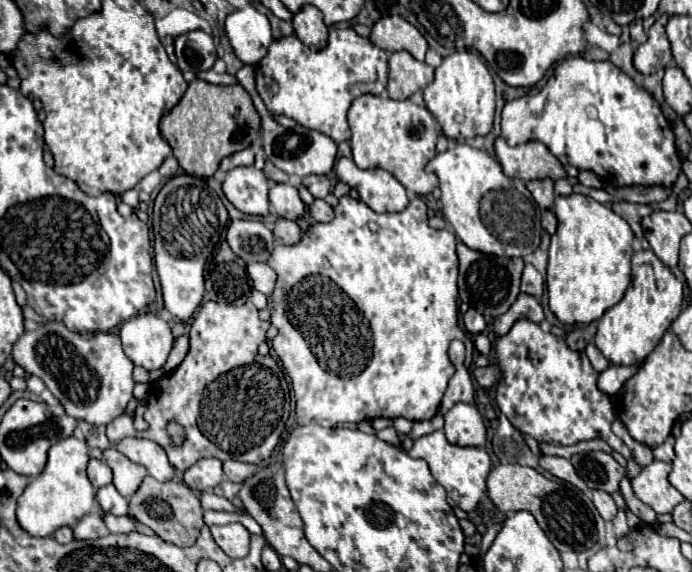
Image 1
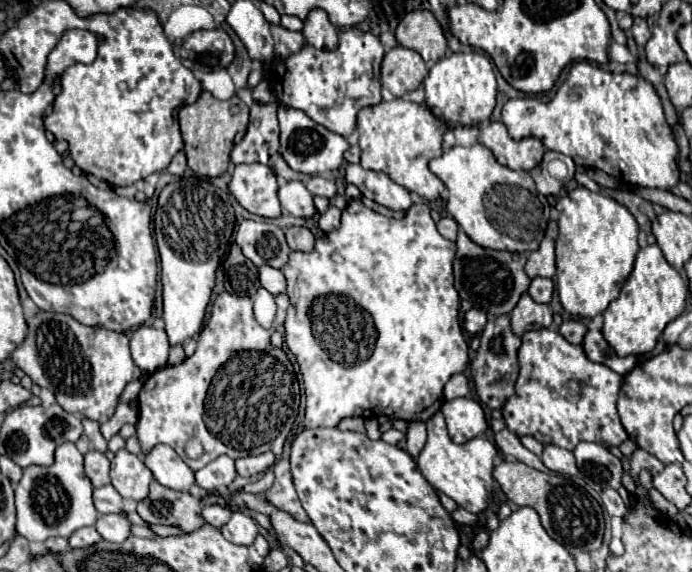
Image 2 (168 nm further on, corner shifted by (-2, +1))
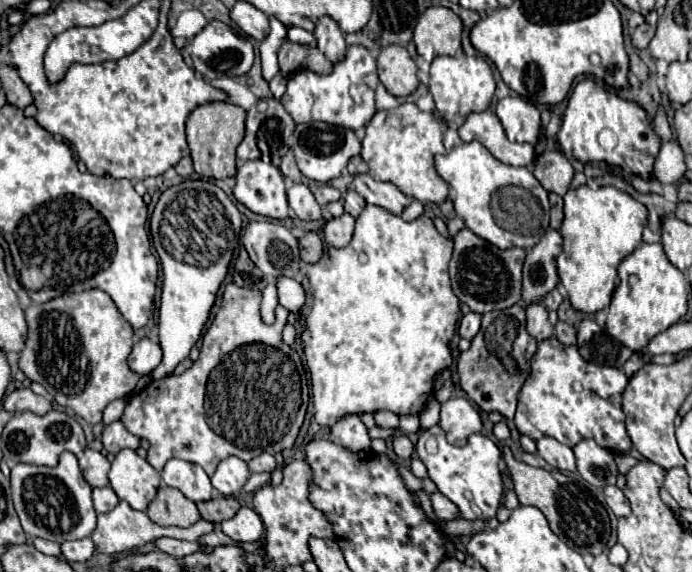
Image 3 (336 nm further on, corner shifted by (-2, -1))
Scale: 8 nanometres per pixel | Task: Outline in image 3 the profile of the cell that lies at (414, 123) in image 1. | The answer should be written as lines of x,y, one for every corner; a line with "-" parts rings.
401,103
395,109
377,111
367,123
361,157
369,165
369,175
377,181
397,185
407,197
437,205
447,199
449,185
437,175
433,165
433,155
437,153
445,153
441,125
433,113
421,111
415,103

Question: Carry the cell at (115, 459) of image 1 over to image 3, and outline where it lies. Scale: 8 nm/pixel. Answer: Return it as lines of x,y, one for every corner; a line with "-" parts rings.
123,449
115,455
113,463
111,463
111,469
109,469
109,485
111,489
117,493
119,499
127,501
133,509
139,509
139,511
145,511
147,505
153,501
155,493
157,493
157,487
161,485
161,477
159,473
143,459
139,457
135,451
131,449

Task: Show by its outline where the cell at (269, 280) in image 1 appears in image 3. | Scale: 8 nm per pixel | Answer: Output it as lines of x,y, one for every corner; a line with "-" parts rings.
277,277
277,295
279,303
293,313
297,313
305,303
303,287
291,277

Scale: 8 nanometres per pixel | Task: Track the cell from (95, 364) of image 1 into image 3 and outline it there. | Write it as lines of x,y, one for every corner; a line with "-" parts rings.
91,289
61,295
43,305
29,305
25,321
29,337
21,351
19,369
27,379
41,383
61,407
71,407
75,415
91,425
101,421
103,409
111,401
131,395
141,379
127,365
133,347
133,329
119,315
107,293

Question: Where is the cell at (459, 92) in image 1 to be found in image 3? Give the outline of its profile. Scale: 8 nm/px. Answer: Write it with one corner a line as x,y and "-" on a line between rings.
465,53
453,55
453,57
439,57
431,63
431,81
429,81
429,93
433,95
437,113
444,120
448,120
448,114
455,113
461,117
467,117
469,113
483,113
495,93
495,79
489,63
483,57
467,57

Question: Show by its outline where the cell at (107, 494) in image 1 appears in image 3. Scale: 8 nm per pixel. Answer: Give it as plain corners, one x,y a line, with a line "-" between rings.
101,487
101,489
93,489
93,503
97,513
105,513
111,511
119,503
119,499
111,487

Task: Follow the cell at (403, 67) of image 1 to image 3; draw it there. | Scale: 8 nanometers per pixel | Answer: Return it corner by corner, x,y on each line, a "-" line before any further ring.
389,45
381,51
377,57
377,73
379,81
395,97
407,97
419,85
417,63
407,53
407,49
399,45

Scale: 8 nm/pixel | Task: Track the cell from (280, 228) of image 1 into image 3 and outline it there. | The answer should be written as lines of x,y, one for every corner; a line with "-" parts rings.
307,231
299,237
299,251
301,251
301,259
305,263
315,263
321,259
323,255
323,243
319,239
317,233
313,231

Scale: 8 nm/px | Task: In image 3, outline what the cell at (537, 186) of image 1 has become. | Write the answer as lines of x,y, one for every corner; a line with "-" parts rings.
545,149
541,155
535,159
533,175
541,183
545,191
565,195
569,191
569,183
573,179
573,167
569,159
553,149

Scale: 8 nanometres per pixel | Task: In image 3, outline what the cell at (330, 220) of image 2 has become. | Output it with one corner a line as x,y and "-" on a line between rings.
343,213
337,219
327,221
327,225
323,227
325,241
329,245
333,245
333,247
345,247
351,241
353,225
355,225
355,219
351,215
347,215
347,213

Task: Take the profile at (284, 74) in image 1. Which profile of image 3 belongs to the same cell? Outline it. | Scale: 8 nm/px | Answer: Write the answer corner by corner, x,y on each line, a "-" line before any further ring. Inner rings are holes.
347,45
347,53
341,61
333,63
331,73
319,75
311,69
299,69
297,73
289,75
287,91
281,97
283,107
289,111
289,115
295,119
295,123
313,123
313,121
325,121
331,125
339,125
343,129
357,131
365,127
371,117
375,115
375,89
379,85
377,79
377,67
375,57
371,51
363,45
-
351,85
365,85
367,91
363,93
363,101
355,103
349,95

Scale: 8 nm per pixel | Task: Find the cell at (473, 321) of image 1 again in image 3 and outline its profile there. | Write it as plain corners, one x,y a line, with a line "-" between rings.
471,311
471,313
463,315
463,319
459,323
459,335
463,339
473,339
479,333
479,327
481,327
481,315

